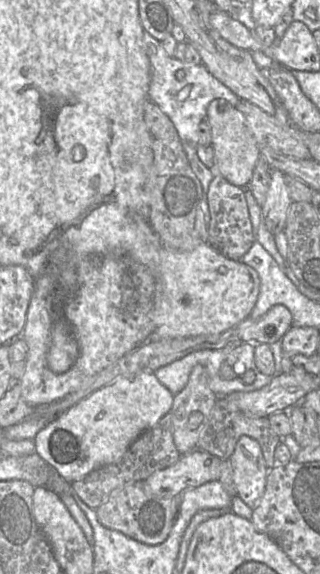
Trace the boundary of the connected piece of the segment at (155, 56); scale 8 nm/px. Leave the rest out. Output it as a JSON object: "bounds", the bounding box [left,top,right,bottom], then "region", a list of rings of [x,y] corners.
{"bounds":[144,33,241,193],"region":[[[144,33],[144,42],[152,76],[149,98],[170,118],[182,141],[188,160],[206,193],[212,179],[218,173],[204,165],[197,155],[198,126],[206,119],[208,106],[213,100],[225,99],[236,106],[241,99],[218,81],[203,65],[188,64],[170,57],[162,42],[146,33]]]}

